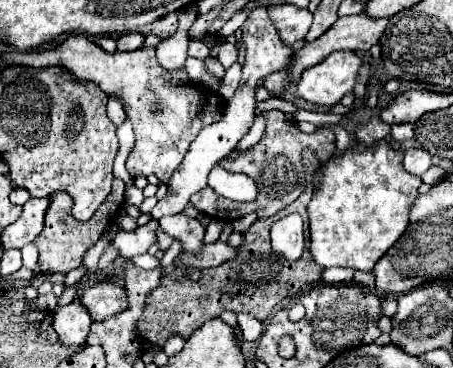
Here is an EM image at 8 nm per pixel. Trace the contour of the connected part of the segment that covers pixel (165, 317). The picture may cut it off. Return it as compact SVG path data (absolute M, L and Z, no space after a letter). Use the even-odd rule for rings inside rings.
M303 150L303 166L305 166L305 184L307 184L303 194L293 204L289 204L287 208L277 212L277 216L259 218L247 232L243 232L245 242L241 244L237 258L233 258L217 268L201 270L199 282L191 280L191 276L185 270L175 268L175 266L161 270L163 276L161 276L160 287L148 295L143 314L138 321L137 329L142 338L153 342L153 344L159 344L159 346L163 346L167 336L171 336L171 334L179 334L187 340L197 328L203 326L203 322L217 318L225 310L253 314L255 318L259 318L263 322L269 318L269 314L275 310L275 306L279 306L283 300L293 298L305 286L321 280L323 268L319 268L319 264L315 264L315 260L311 260L311 254L307 248L299 260L291 262L291 260L285 260L283 256L275 254L271 250L271 240L269 240L271 224L287 214L297 212L307 222L307 202L311 200L311 194L313 194L313 176L319 170L321 162L317 160L317 156L311 150Z

